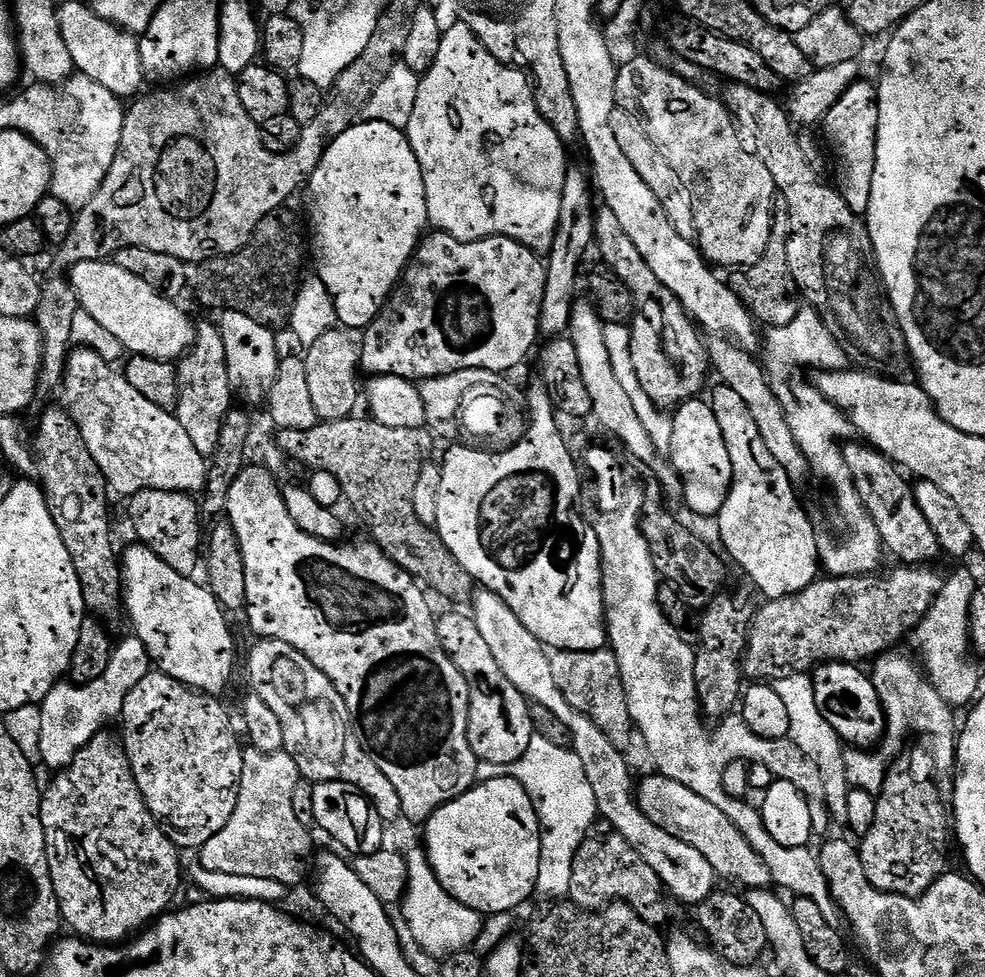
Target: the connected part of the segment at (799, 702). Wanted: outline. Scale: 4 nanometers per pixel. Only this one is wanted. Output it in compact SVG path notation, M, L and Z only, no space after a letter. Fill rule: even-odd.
M811 675L787 676L775 681L774 686L790 714L788 736L818 765L818 770L822 770L824 800L828 804L829 814L833 821L846 821L846 798L850 791L846 776L846 762L844 761L846 745L834 730L834 726L830 726L830 722L826 722L826 718L822 718L822 710L818 710L818 702L814 698Z

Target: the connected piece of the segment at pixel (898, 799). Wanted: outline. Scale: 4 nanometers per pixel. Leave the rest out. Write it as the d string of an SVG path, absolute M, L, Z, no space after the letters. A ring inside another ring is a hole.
M927 747L916 748L909 756L891 761L885 774L885 784L876 796L874 826L859 841L860 861L866 870L869 884L883 892L899 896L920 896L946 871L948 840L950 844L950 812L937 784L935 760Z

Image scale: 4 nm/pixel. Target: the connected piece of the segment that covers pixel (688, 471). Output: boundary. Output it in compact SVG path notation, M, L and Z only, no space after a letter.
M685 399L684 405L672 416L670 464L680 476L682 493L689 510L700 516L716 518L732 485L730 450L726 450L726 438L722 438L722 429L718 426L718 418L714 418L711 403L704 401L703 404L701 400Z

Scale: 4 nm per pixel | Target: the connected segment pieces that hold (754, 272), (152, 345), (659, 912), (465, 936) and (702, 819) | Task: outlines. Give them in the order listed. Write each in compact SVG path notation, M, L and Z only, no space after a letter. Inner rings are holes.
M783 206L777 207L772 213L770 242L766 246L762 258L758 258L758 262L754 266L741 268L731 273L730 286L734 290L734 294L738 294L738 298L748 307L753 317L768 328L790 326L790 322L794 322L794 318L798 318L802 307L802 293L790 274L788 234L788 209Z
M87 260L71 265L70 279L81 309L98 318L118 342L122 342L125 353L132 356L145 356L155 360L179 361L196 340L196 324L175 299L154 290L142 278L122 270L115 262L108 260Z
M615 834L596 835L589 835L582 842L578 854L574 854L574 875L570 877L567 899L585 910L603 910L610 904L623 902L646 922L664 926L668 920L668 906L664 902L666 889L658 874L642 862L638 850L634 850L626 838Z
M423 847L407 849L406 859L408 891L404 894L402 909L404 908L404 920L408 923L408 932L422 951L443 958L456 952L469 951L474 945L475 951L487 954L513 935L511 934L513 917L509 913L498 912L489 915L484 926L485 917L481 913L470 910L470 906L462 906L458 898L450 895L442 886L442 882L438 882ZM475 940L476 944L472 944Z
M651 774L644 781L639 781L635 789L636 804L654 822L654 826L662 826L666 834L674 834L674 838L682 838L686 846L694 846L710 866L714 866L717 877L721 881L733 880L736 885L744 890L752 890L757 886L768 886L772 884L772 874L766 862L746 842L742 830L730 822L718 806L706 802L706 798L694 794L694 790L686 790L682 782L674 782L674 778L666 778L659 774Z

